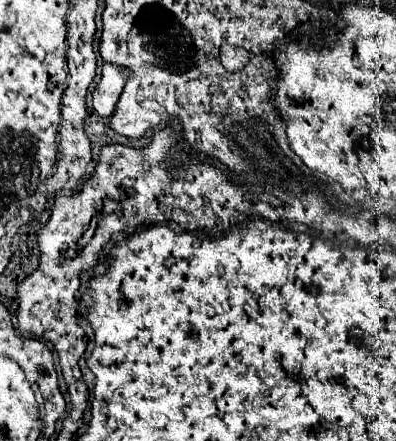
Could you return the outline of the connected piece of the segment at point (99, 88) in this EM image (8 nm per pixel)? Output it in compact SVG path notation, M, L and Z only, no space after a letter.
M104 63L100 83L96 85L96 89L92 93L94 109L100 117L106 119L112 115L124 87L126 87L128 77L130 77L130 71L126 67L118 67L114 63Z

